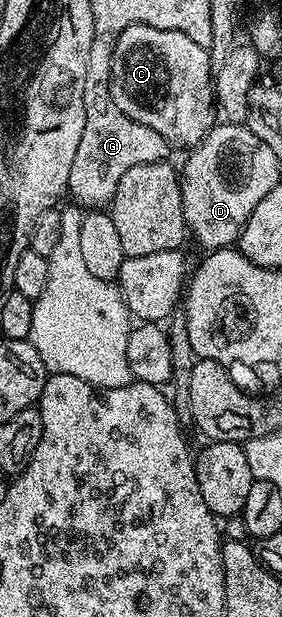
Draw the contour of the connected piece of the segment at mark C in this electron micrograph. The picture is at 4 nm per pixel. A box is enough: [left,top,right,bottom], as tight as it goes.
[110,24,218,150]

